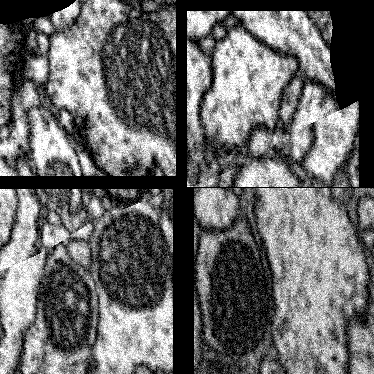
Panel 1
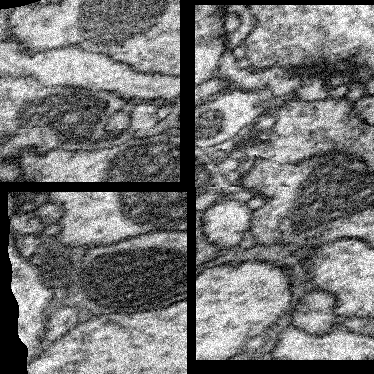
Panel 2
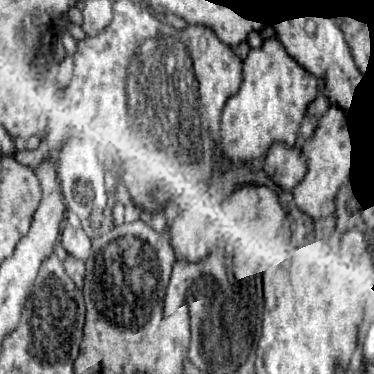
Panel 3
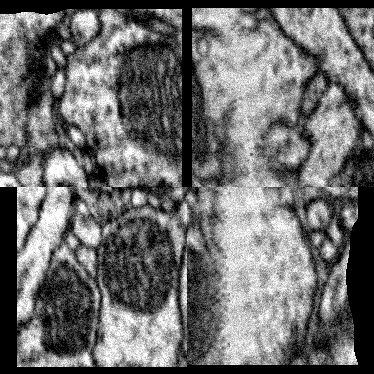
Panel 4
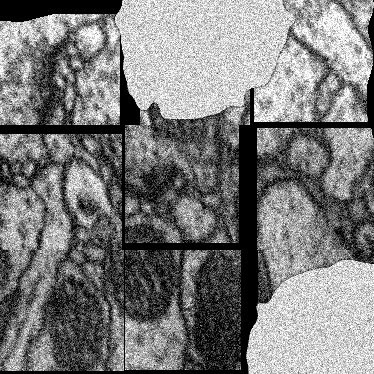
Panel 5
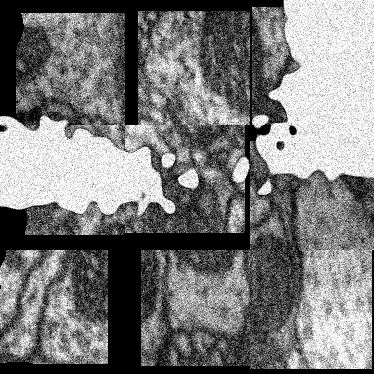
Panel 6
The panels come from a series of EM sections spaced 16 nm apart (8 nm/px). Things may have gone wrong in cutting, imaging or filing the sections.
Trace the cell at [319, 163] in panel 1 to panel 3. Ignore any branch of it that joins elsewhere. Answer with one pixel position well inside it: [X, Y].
[333, 151]

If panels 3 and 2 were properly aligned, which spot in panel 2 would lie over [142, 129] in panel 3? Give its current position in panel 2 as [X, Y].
[314, 184]

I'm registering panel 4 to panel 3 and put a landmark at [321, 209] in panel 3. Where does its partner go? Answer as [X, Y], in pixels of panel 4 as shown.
[329, 185]

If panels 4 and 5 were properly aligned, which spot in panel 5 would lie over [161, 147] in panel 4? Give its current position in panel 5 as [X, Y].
[170, 135]

